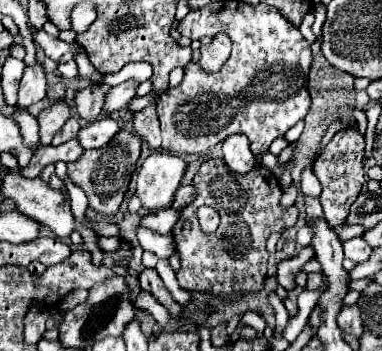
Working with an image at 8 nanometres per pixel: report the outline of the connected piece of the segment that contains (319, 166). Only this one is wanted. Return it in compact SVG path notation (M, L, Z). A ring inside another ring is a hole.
M343 129L335 133L335 137L329 141L329 145L321 151L321 155L313 163L313 173L323 187L319 201L323 205L323 215L331 227L343 225L351 203L357 199L365 183L363 149L365 149L365 137L359 133L359 129Z

